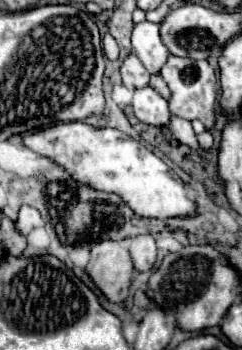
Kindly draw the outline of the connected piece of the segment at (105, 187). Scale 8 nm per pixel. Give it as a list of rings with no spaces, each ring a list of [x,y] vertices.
[[[83,121],[55,123],[45,131],[25,135],[23,145],[53,159],[75,181],[105,193],[119,195],[133,213],[141,217],[185,217],[195,215],[195,203],[185,195],[185,185],[147,147],[111,127],[93,127]]]

